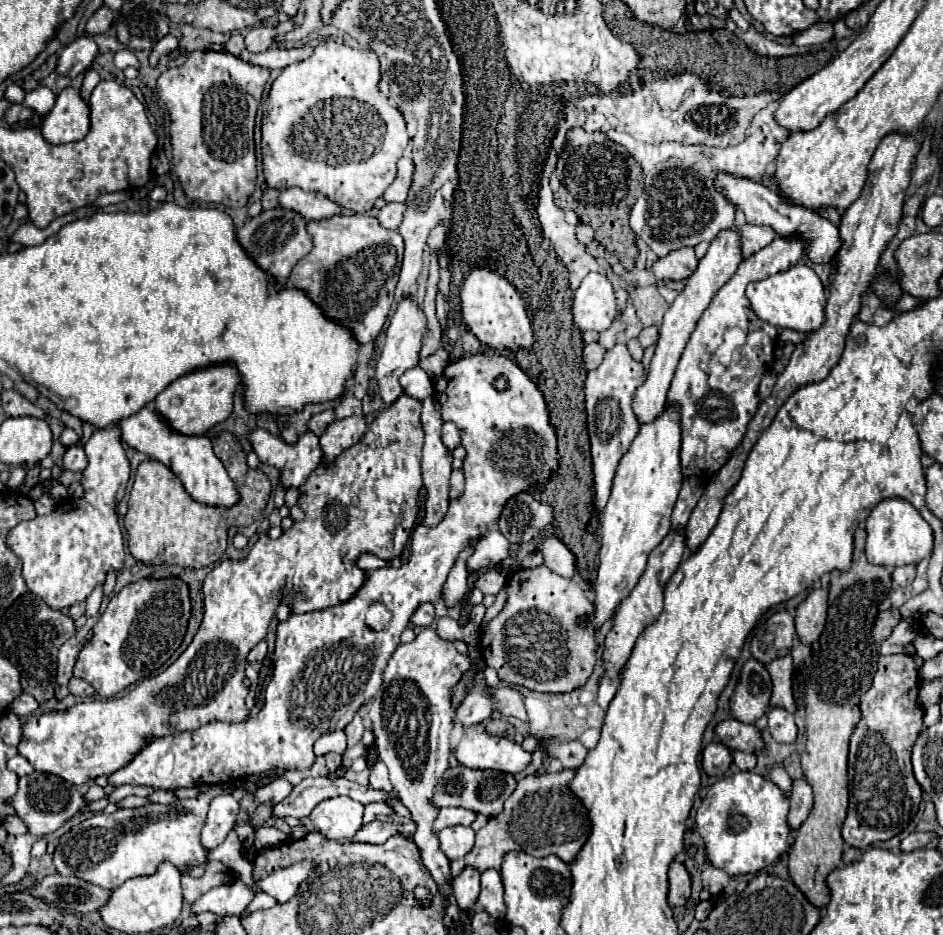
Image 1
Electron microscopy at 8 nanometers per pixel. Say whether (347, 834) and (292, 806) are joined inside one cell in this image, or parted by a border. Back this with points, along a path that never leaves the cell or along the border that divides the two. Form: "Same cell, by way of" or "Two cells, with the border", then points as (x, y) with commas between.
Two cells, with the border (308, 818), (316, 805), (334, 797), (348, 796), (350, 799), (359, 801), (365, 806)

